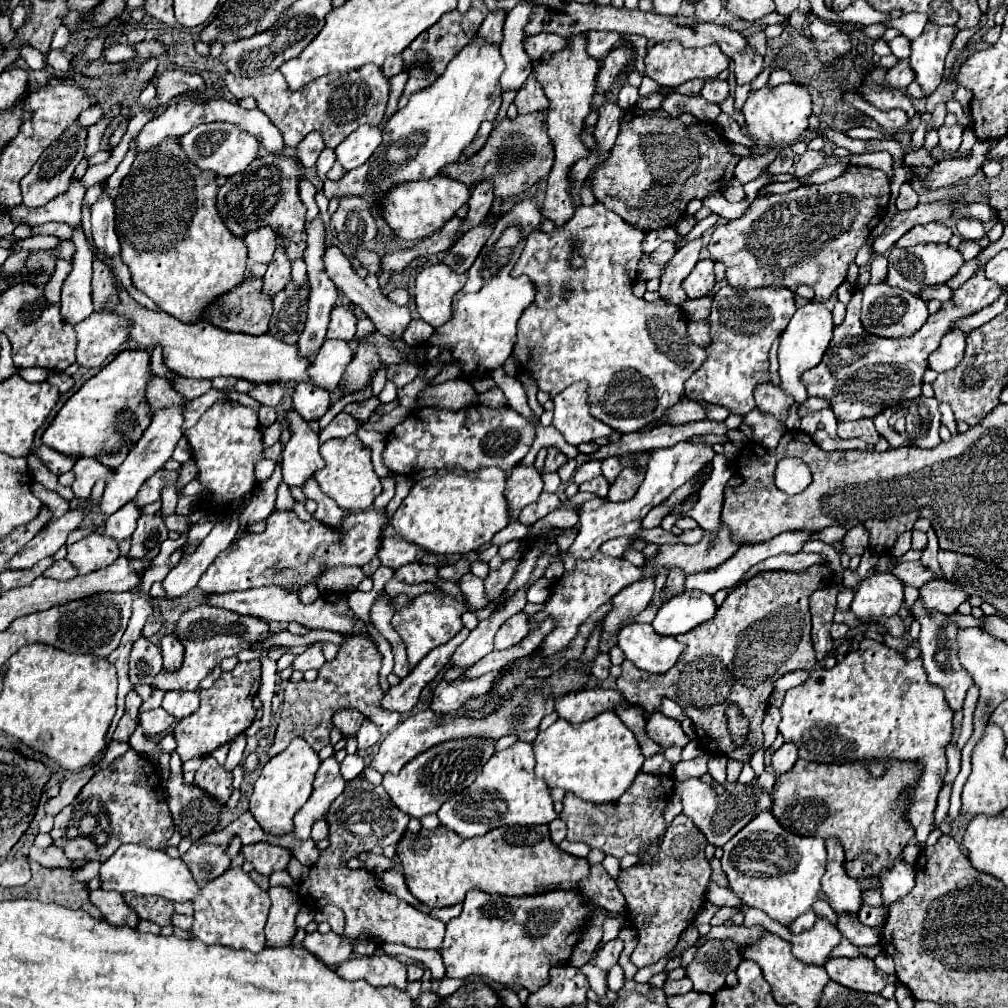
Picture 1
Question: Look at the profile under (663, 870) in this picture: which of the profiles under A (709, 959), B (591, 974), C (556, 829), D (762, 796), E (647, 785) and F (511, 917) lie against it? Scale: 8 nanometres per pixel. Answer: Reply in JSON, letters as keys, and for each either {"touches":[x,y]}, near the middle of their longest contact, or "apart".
{"A":"apart","B":"apart","C":"apart","D":{"touches":[696,826]},"E":{"touches":[658,850]},"F":{"touches":[621,892]}}

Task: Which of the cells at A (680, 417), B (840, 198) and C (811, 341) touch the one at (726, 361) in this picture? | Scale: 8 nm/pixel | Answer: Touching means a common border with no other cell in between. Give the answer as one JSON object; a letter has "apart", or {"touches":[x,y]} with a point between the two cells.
{"A":{"touches":[695,400]},"B":{"touches":[762,287]},"C":{"touches":[788,322]}}

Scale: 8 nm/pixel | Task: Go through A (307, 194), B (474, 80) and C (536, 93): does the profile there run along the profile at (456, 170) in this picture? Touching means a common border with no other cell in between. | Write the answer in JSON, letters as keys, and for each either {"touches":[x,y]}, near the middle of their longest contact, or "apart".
{"A":"apart","B":{"touches":[446,166]},"C":{"touches":[530,113]}}

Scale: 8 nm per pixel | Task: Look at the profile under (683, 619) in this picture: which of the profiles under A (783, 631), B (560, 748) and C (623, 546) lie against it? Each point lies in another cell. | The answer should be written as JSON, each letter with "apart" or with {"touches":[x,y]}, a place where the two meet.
{"A":{"touches":[702,623]},"B":"apart","C":"apart"}

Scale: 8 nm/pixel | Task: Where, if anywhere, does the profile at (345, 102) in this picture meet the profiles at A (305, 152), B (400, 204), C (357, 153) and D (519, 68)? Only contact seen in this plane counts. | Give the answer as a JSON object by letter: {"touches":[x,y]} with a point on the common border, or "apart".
{"A":{"touches":[310,133]},"B":"apart","C":{"touches":[355,130]},"D":"apart"}

